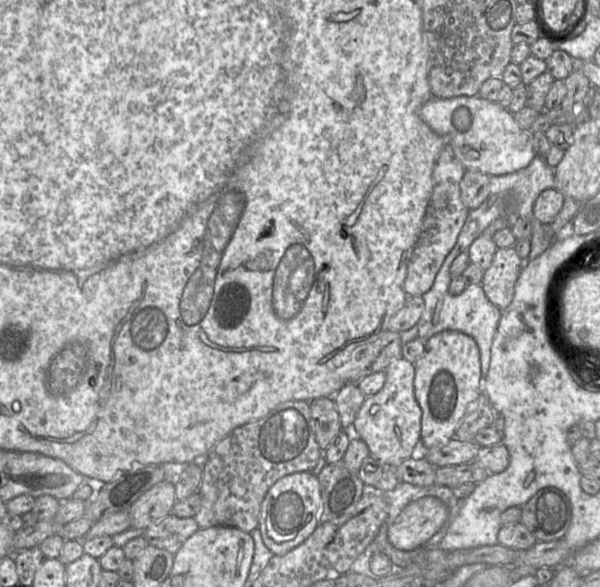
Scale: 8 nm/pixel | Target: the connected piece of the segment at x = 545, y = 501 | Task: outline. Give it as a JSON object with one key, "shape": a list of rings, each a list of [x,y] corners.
{"shape":[[[547,487],[537,492],[522,508],[521,523],[537,541],[561,540],[571,523],[571,504],[564,492]]]}

